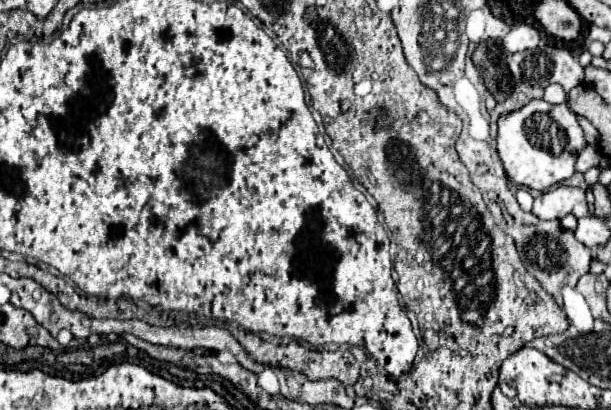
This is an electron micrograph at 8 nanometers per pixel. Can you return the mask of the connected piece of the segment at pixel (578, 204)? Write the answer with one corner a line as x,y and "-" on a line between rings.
554,187
546,191
538,199
534,199
532,213
538,219
562,219
568,213
572,213
578,219
592,215
588,211
584,189
576,189
576,187

